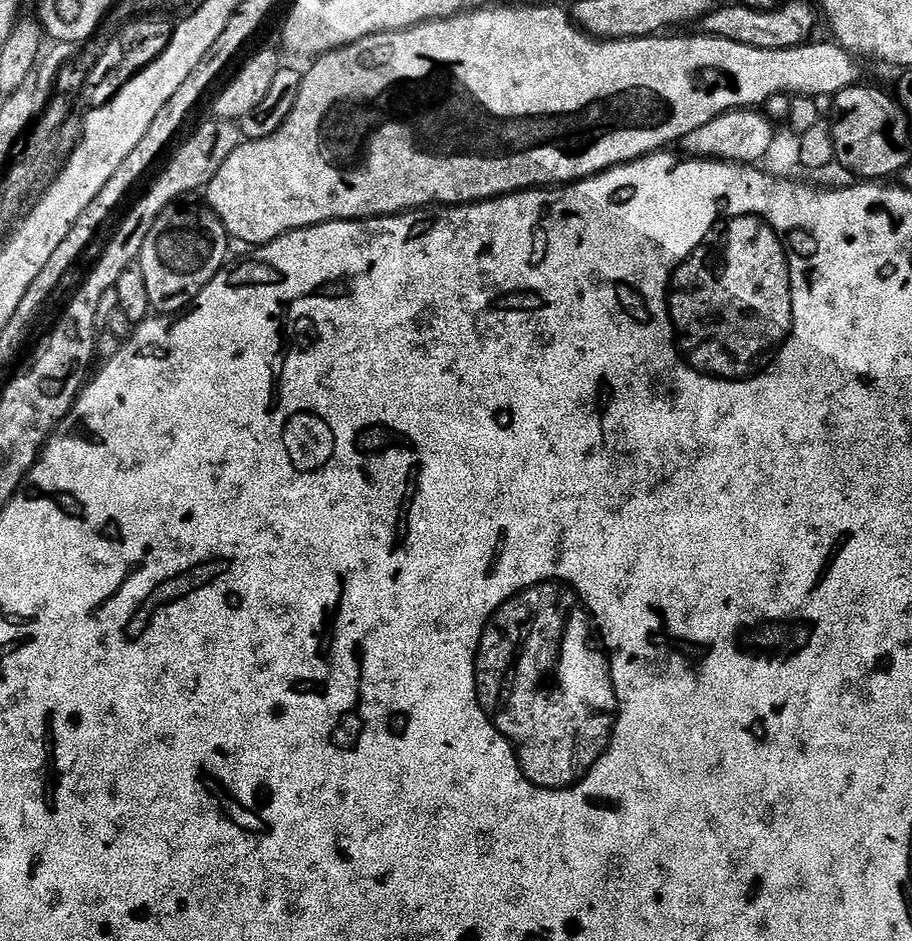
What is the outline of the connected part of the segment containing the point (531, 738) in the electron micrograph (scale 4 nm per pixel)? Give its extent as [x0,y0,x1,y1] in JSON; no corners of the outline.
[472,576,624,792]

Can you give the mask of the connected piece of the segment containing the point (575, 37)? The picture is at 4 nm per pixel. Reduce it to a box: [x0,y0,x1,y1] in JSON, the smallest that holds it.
[206,4,861,246]

